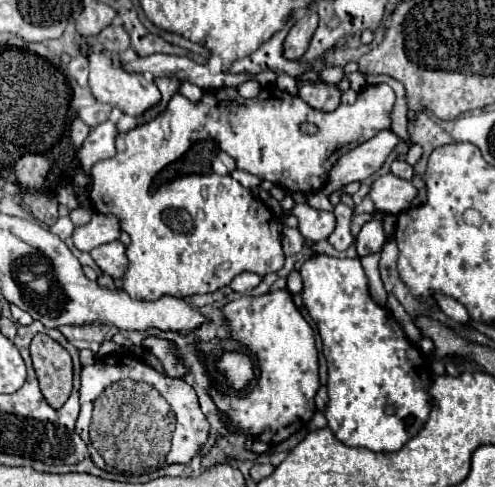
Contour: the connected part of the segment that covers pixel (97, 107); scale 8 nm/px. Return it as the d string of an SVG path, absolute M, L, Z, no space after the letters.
M95 103L95 105L91 105L91 107L85 107L85 109L81 109L79 111L79 117L87 123L87 125L99 125L99 123L103 123L103 121L107 121L109 119L109 115L111 115L111 105L107 105L107 103Z

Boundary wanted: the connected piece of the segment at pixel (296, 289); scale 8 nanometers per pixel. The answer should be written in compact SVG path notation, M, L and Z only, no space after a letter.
M293 269L287 277L287 291L297 295L297 293L301 293L301 287L303 287L303 281L301 281L301 275L299 275L299 269Z

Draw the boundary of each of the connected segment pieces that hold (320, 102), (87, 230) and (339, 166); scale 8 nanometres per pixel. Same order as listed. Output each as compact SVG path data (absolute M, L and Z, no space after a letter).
M297 79L297 87L299 97L319 111L335 111L341 105L341 89L337 85L329 85L325 81L313 83L307 79Z
M95 213L91 223L73 229L71 239L73 239L73 245L79 251L89 253L97 245L111 243L111 241L119 239L119 233L121 233L121 229L119 229L119 223L117 223L117 219L113 215L99 215L99 213Z
M383 129L373 139L347 151L331 169L331 175L327 185L323 187L323 193L329 195L351 181L363 181L371 177L381 169L387 155L397 145L399 145L399 137L391 129Z

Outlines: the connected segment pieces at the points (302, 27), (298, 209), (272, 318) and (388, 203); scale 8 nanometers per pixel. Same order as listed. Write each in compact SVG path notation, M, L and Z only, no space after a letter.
M307 9L307 13L293 25L293 29L289 31L287 39L285 39L285 57L287 59L301 59L301 55L305 53L311 35L315 33L317 27L317 11L315 9Z
M297 203L293 209L285 211L285 215L293 215L299 219L299 231L307 241L327 239L337 225L333 211L315 211L305 203Z
M287 291L265 293L259 297L241 297L225 305L223 311L231 325L233 337L255 353L261 375L257 379L257 385L249 393L245 393L245 397L239 397L235 393L221 395L217 389L209 389L209 395L213 397L217 409L233 419L235 429L247 433L253 439L277 445L305 427L315 413L319 365L313 329L301 317Z
M383 175L379 177L369 191L369 197L375 203L375 209L383 213L393 213L399 215L409 209L409 203L417 197L417 187L407 181L399 179L395 175Z

